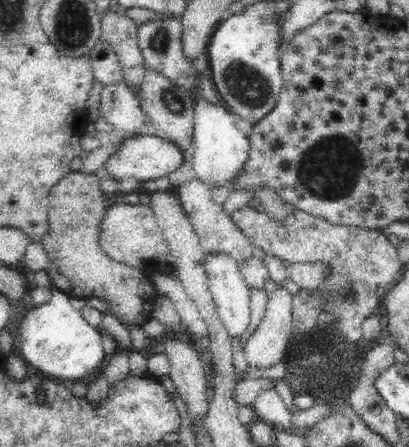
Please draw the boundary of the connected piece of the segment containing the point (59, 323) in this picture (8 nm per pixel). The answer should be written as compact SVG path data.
M53 285L50 289L51 298L28 310L20 323L22 359L36 367L39 375L57 381L70 384L73 381L88 380L95 375L104 359L100 334L82 318L81 311L68 302L70 297L67 294Z

